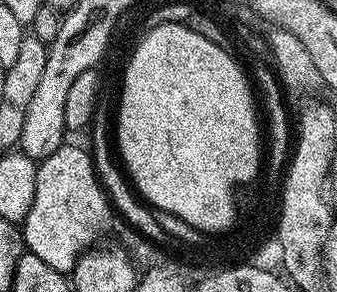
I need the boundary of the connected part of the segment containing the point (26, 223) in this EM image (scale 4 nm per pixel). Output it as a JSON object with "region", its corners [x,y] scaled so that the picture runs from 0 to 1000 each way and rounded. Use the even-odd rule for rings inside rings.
{"region":[[[190,486],[172,514],[128,545],[110,575],[110,637],[98,705],[62,760],[77,860],[110,870],[122,897],[145,897],[157,925],[190,938],[208,935],[220,921],[228,880],[285,832],[282,767],[306,753],[306,726],[294,712],[312,705],[318,712],[323,699],[320,668],[309,658],[282,582],[273,524],[255,503],[249,507],[231,507],[211,486]]]}

